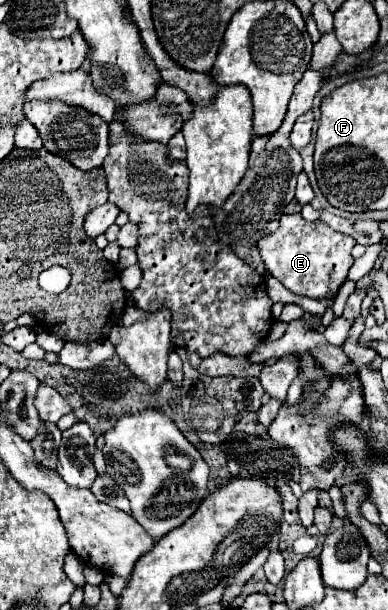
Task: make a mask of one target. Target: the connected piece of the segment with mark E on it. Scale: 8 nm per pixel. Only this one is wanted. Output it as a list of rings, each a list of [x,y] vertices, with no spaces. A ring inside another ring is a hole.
[[[283,214],[279,220],[279,228],[257,242],[261,260],[265,262],[269,274],[293,294],[309,298],[325,298],[327,292],[335,292],[337,288],[341,288],[353,264],[353,246],[355,240],[351,236],[331,230],[321,220],[307,222],[301,214]]]

